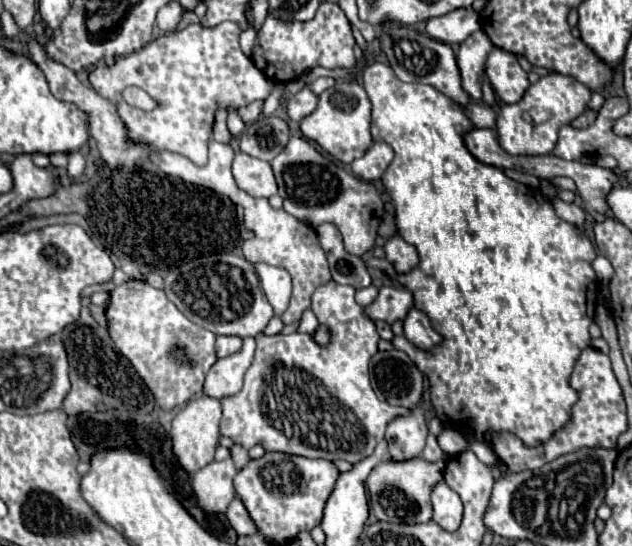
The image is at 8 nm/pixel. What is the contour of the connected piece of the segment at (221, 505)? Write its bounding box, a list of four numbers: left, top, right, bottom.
[191,459,237,513]

